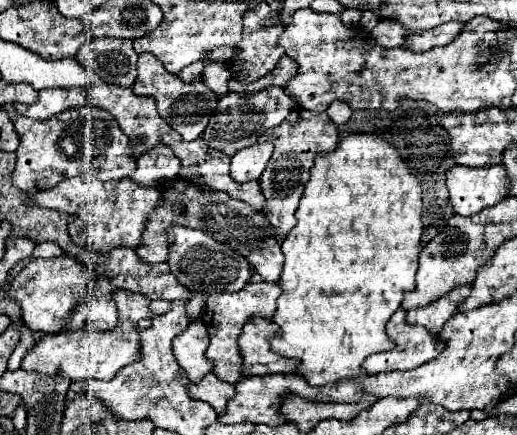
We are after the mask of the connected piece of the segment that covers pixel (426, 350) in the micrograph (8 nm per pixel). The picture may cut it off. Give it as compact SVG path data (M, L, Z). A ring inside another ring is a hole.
M398 309L388 325L386 325L392 341L396 341L396 347L392 351L386 351L386 353L376 353L376 355L370 355L366 361L364 361L364 371L368 375L374 375L374 373L382 373L382 371L406 371L406 369L414 369L434 357L438 357L446 343L440 335L430 335L430 331L422 325L410 325L406 323L406 309Z

